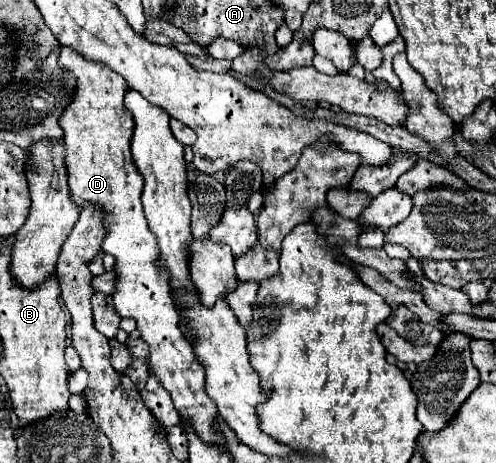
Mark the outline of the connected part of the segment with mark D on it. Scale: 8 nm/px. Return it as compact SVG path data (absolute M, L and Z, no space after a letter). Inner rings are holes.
M68 47L60 49L60 63L64 69L78 77L78 95L74 103L62 113L60 127L64 131L66 157L64 165L68 171L70 197L84 209L84 205L96 205L104 213L106 237L102 251L116 259L116 289L112 293L114 309L120 317L136 321L136 329L142 341L148 343L148 369L158 377L160 385L170 393L174 407L180 415L180 425L190 425L204 443L218 443L214 429L218 411L204 389L204 367L200 367L192 353L190 341L178 327L180 315L170 299L170 273L158 267L158 243L154 233L148 229L140 195L142 177L134 171L131 154L131 138L134 120L124 107L126 83L120 75L114 75L110 67L90 63Z

